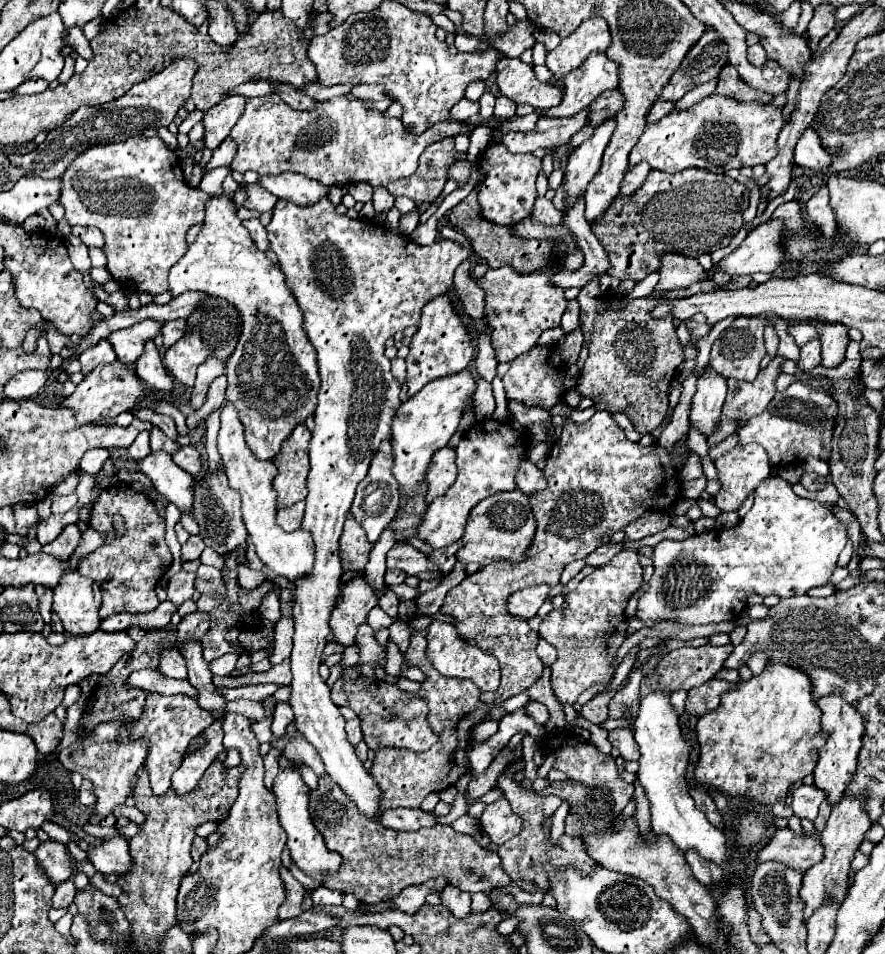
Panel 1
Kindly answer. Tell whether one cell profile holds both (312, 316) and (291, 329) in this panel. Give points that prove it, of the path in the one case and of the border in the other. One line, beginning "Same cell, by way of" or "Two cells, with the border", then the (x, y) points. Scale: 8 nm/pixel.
Two cells, with the border (281, 272), (285, 275), (286, 285), (291, 289), (301, 309), (302, 327), (305, 334), (310, 338), (311, 344), (315, 347), (320, 376)

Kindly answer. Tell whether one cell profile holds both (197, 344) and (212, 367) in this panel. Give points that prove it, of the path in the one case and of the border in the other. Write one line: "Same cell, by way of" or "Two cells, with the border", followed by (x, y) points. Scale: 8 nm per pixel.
Two cells, with the border (192, 388), (196, 380), (196, 373), (198, 367), (203, 362), (205, 362), (205, 360), (210, 355), (216, 355), (217, 358), (226, 361)

